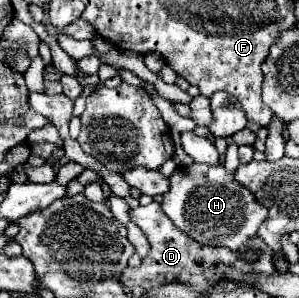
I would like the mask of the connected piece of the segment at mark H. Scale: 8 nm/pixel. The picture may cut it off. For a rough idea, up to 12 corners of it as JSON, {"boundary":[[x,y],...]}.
{"boundary":[[221,164],[169,178],[163,212],[205,246],[241,250],[267,208]]}

